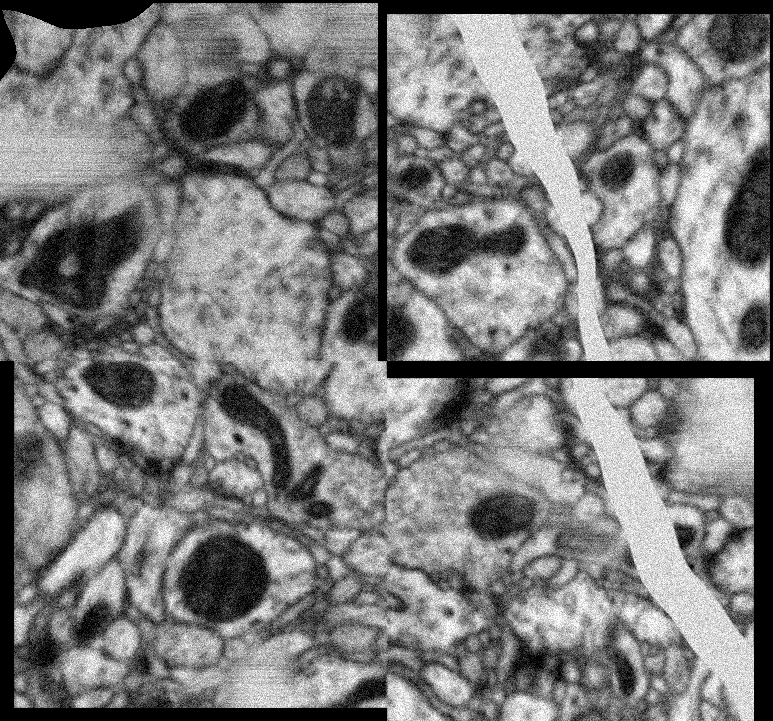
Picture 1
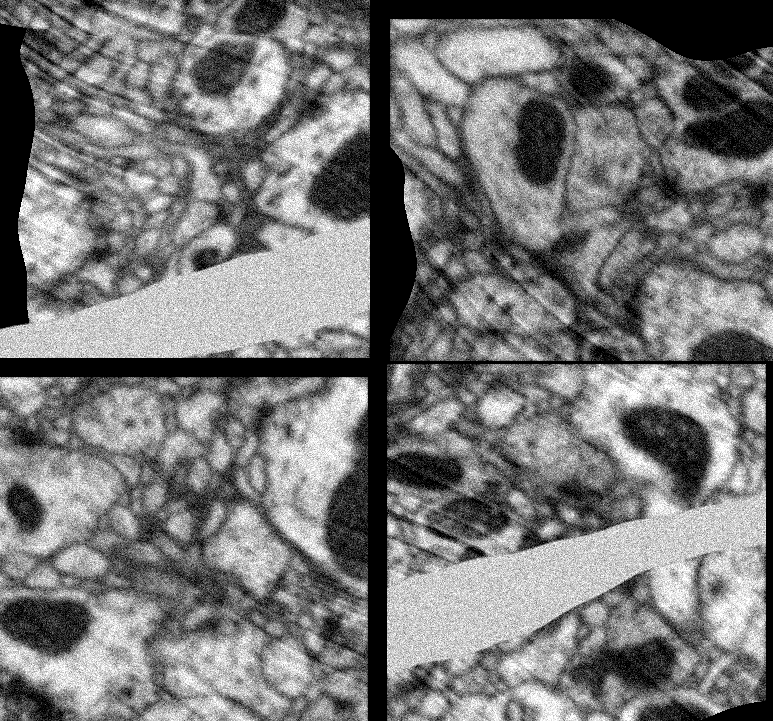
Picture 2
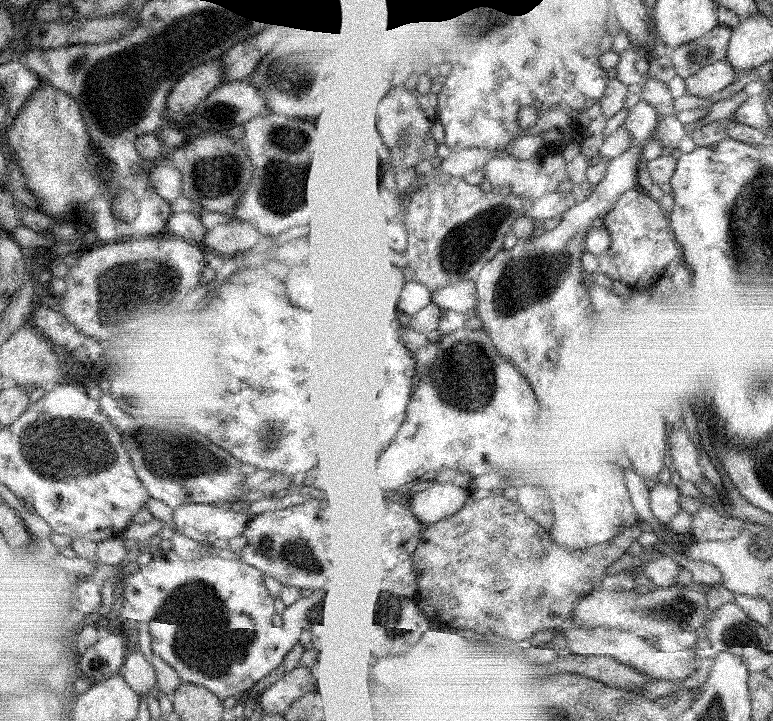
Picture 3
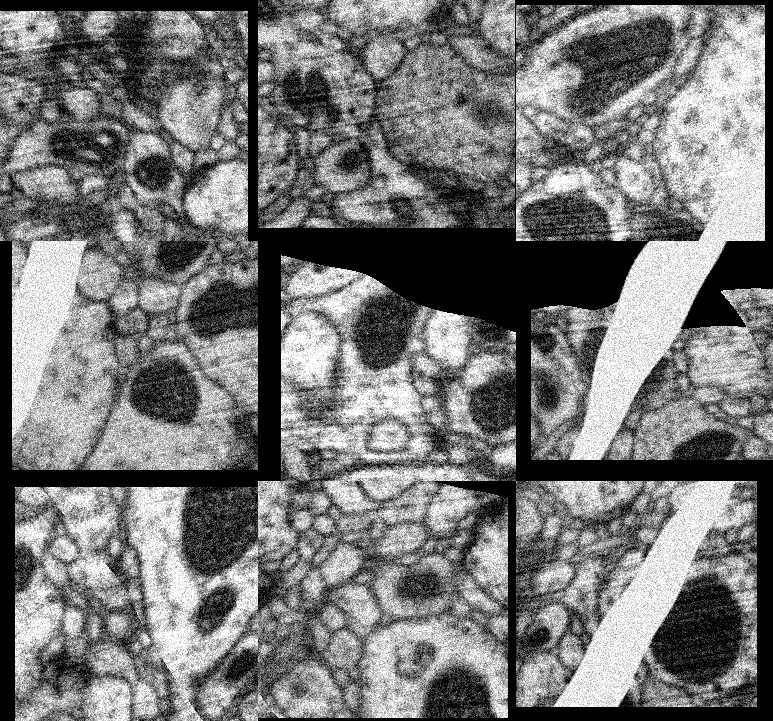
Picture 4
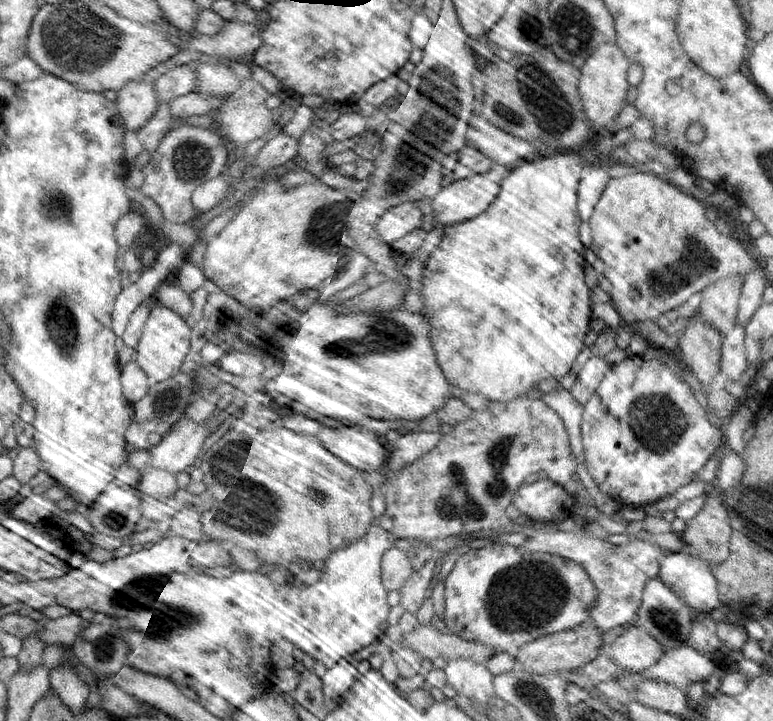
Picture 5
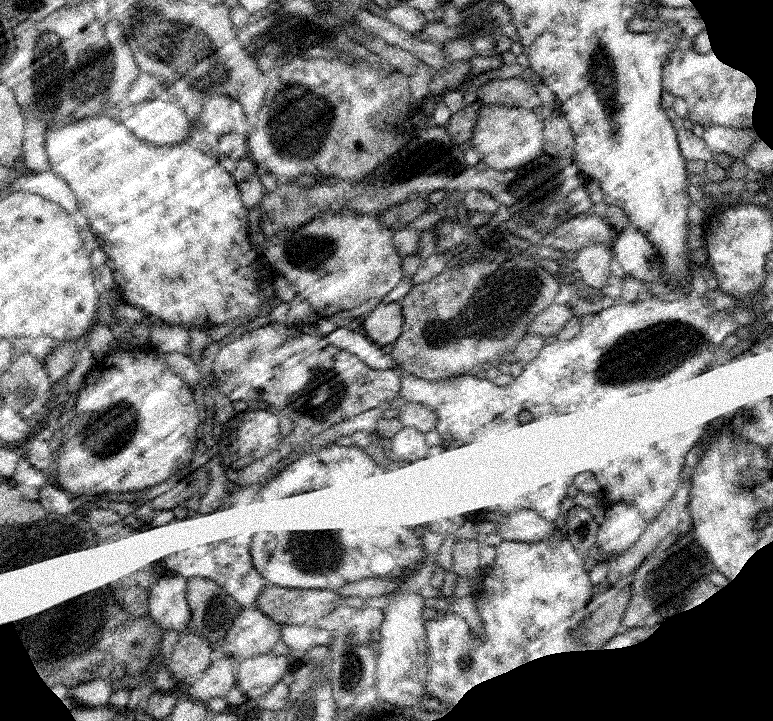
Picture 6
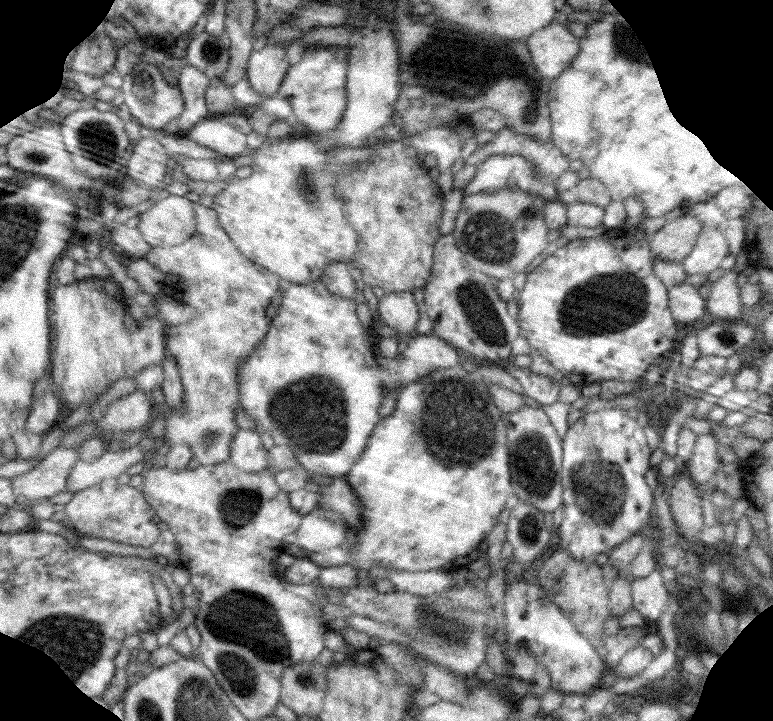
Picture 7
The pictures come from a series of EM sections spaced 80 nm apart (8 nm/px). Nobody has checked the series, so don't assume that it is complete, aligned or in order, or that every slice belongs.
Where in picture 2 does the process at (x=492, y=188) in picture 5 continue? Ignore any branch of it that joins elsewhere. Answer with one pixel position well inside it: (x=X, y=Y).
(x=738, y=243)

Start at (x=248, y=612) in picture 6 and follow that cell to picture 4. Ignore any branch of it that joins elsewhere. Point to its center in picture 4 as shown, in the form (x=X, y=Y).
(x=571, y=650)

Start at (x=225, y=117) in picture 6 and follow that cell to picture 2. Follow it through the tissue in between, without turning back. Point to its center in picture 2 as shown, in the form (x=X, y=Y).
(x=84, y=561)

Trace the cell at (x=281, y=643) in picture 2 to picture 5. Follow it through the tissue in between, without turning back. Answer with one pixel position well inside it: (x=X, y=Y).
(x=165, y=343)

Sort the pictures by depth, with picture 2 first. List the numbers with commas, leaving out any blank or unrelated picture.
2, 7, 3, 4, 1, 5, 6

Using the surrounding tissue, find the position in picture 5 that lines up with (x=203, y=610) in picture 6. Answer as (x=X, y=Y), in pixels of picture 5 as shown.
(x=666, y=602)

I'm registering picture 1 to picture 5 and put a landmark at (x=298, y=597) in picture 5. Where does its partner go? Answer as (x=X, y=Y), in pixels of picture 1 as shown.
(x=471, y=599)

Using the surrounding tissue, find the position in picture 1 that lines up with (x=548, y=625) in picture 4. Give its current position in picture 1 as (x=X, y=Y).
(x=98, y=611)

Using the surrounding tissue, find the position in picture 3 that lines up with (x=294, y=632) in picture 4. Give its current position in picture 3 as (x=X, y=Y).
(x=614, y=167)

